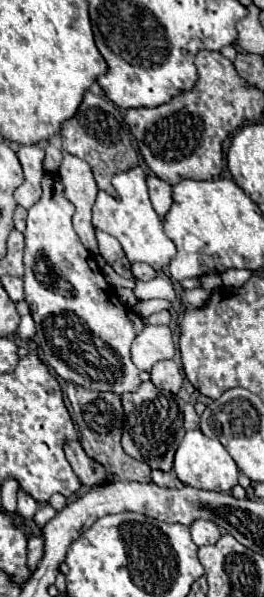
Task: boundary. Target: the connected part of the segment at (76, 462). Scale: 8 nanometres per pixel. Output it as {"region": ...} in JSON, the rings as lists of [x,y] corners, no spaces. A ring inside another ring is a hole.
{"region":[[[67,441],[65,455],[67,455],[67,461],[71,463],[73,471],[79,475],[83,485],[93,487],[93,485],[101,485],[101,483],[109,481],[109,475],[103,469],[103,465],[97,465],[91,457],[87,457],[87,453],[83,451],[79,441]]]}

